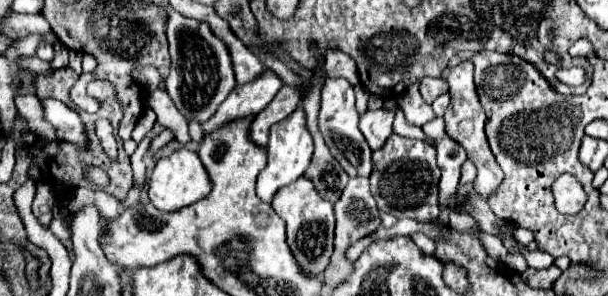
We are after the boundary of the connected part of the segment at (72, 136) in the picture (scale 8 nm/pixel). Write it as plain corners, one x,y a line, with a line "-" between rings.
44,99
42,107
44,107
44,119
56,127
60,141
74,143
78,149
88,147
86,127
76,111
72,111
70,107
66,107
56,99

